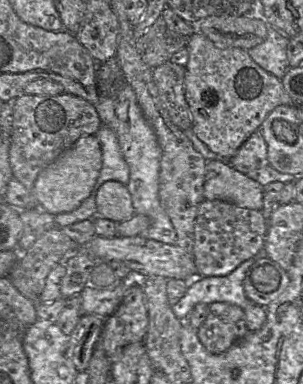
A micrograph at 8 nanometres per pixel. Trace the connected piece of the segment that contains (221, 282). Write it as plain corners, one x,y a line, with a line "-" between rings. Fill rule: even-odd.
260,251
255,256
242,262
236,269
222,276
198,276
189,282
186,294
172,306
174,315
186,321
191,310
198,303
210,305
214,302
226,302
245,309
252,303
244,291
244,278
252,264
265,256
265,251

